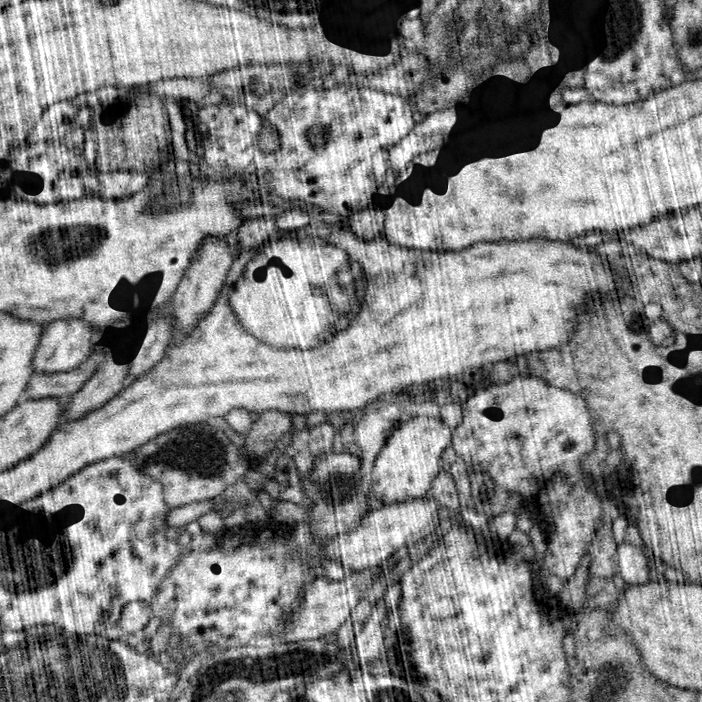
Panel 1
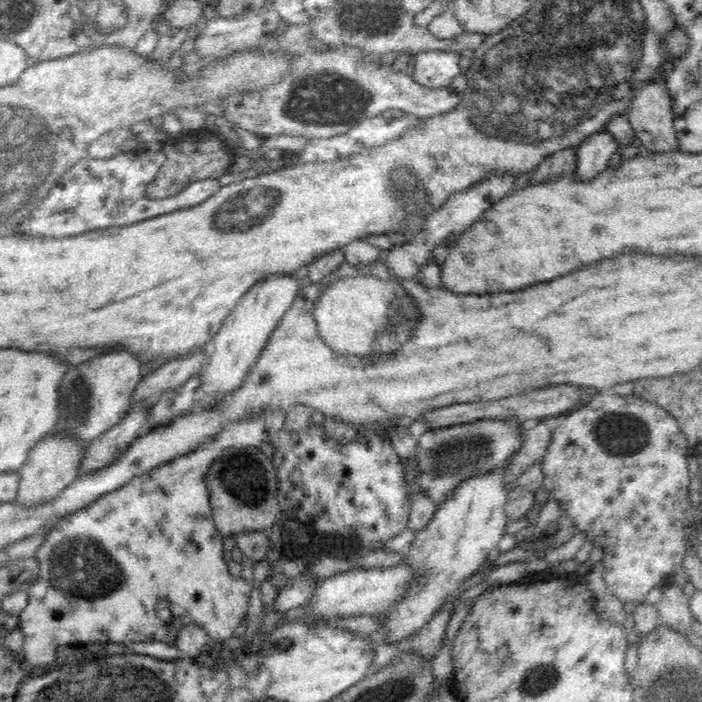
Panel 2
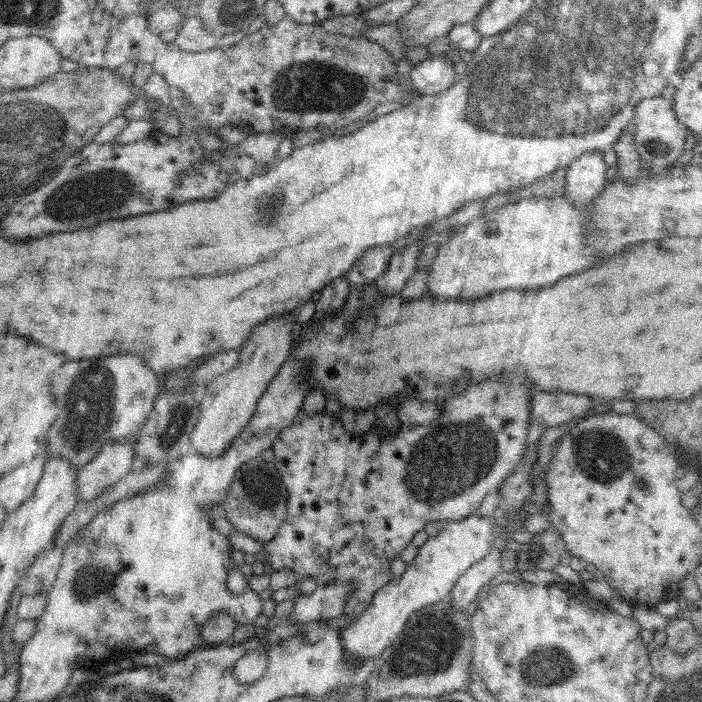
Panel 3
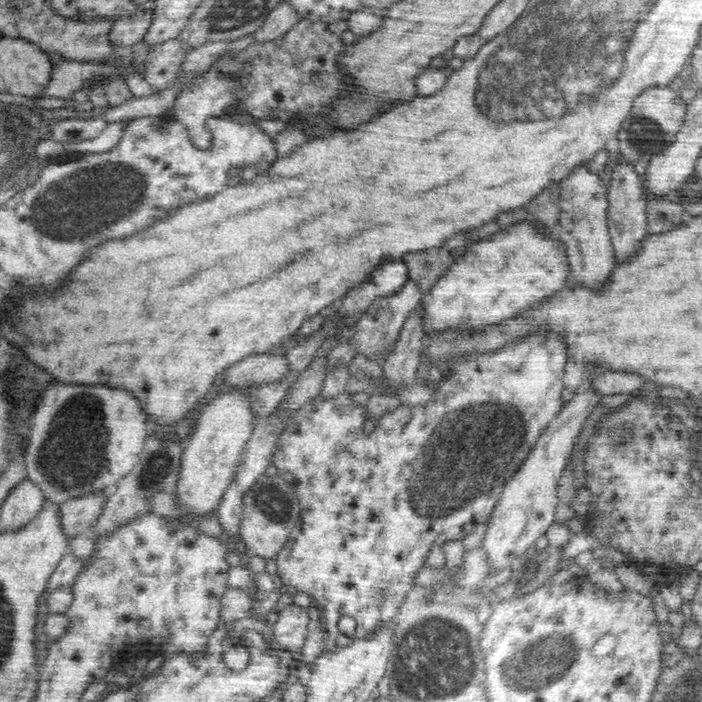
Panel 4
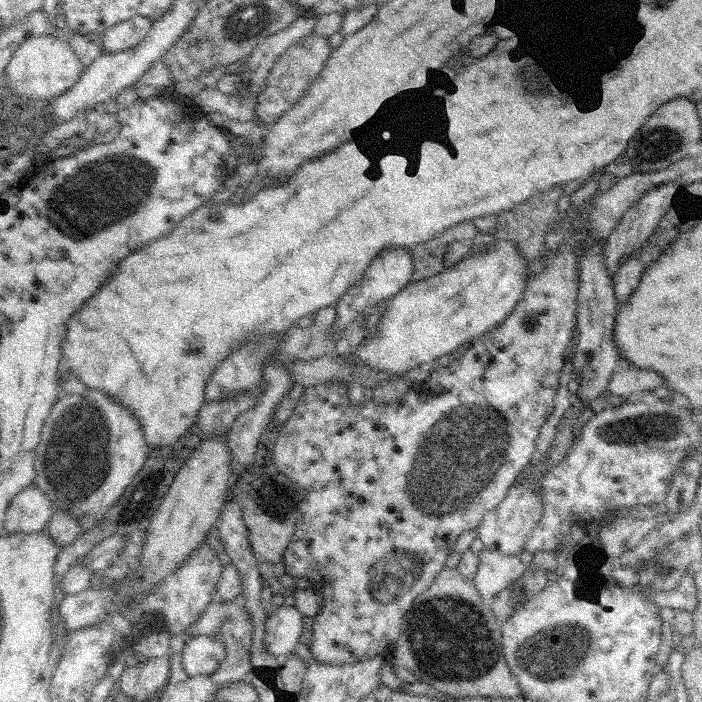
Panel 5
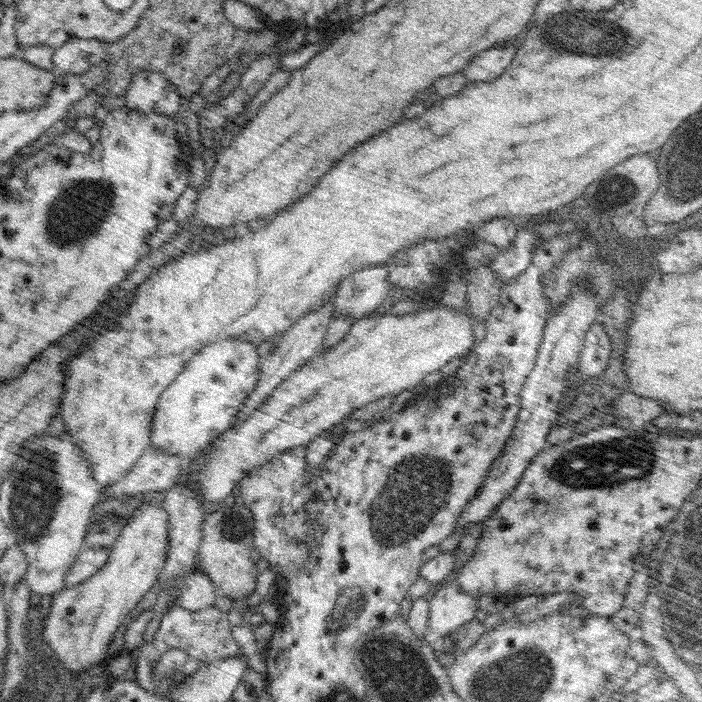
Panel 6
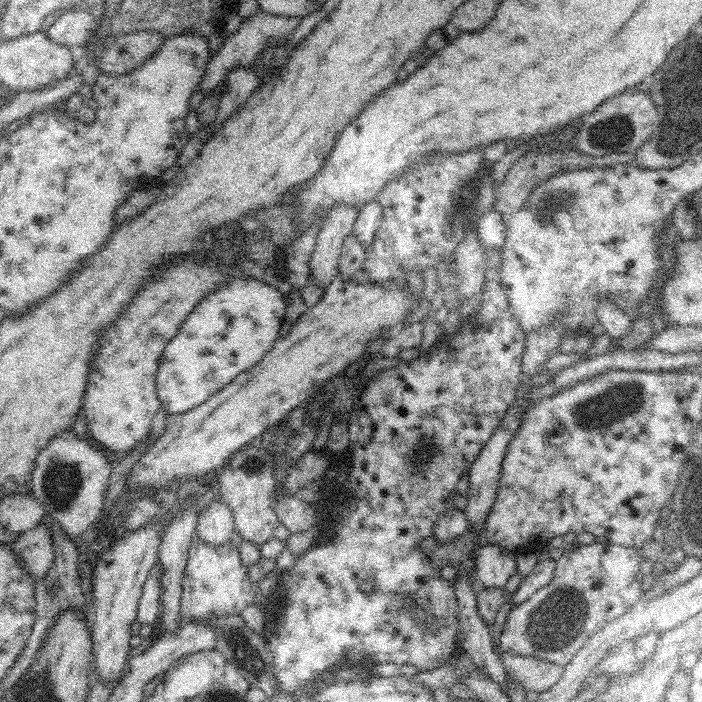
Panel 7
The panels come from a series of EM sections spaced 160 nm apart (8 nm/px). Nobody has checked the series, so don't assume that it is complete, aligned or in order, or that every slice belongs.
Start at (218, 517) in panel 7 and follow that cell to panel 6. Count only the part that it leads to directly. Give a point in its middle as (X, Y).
(197, 592)

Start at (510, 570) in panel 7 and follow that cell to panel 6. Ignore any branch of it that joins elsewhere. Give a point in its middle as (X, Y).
(451, 609)

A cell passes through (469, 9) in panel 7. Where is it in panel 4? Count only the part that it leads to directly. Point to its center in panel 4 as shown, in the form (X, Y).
(507, 13)

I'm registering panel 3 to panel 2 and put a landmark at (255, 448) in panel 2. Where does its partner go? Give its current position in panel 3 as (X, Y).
(261, 454)

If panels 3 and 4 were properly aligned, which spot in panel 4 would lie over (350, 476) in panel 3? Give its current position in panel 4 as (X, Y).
(358, 480)

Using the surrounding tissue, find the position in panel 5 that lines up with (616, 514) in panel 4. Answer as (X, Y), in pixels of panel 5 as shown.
(607, 522)

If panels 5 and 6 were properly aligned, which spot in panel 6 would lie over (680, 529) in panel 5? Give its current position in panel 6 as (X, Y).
(642, 562)

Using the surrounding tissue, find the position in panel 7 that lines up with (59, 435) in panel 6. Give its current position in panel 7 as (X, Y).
(72, 401)

